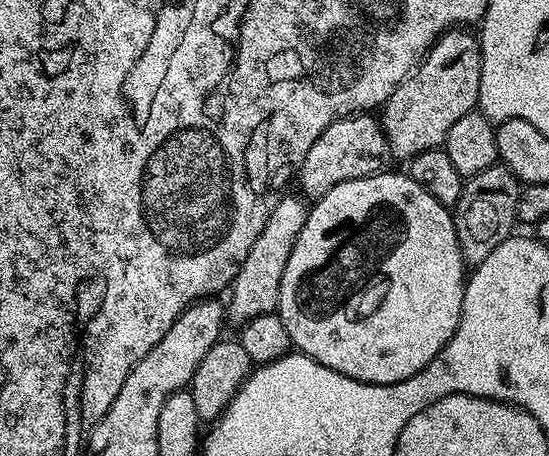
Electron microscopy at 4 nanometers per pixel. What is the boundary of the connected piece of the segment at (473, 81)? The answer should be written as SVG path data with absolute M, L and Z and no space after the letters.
M458 27L442 33L409 78L399 83L385 100L379 120L389 138L389 152L394 158L408 159L428 149L442 148L447 131L451 131L463 115L477 109L481 43L478 34L469 31Z

